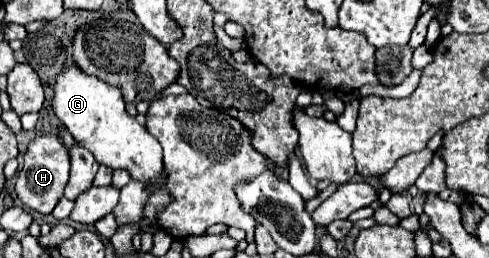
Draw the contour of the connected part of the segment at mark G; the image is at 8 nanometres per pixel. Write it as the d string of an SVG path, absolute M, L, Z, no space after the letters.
M71 63L63 67L61 73L55 77L51 109L55 117L71 131L73 139L95 155L99 165L125 169L129 171L131 179L147 185L151 195L149 203L143 207L143 221L139 223L139 227L141 231L157 231L159 213L171 203L171 193L165 187L161 145L143 125L137 123L135 117L125 111L121 91L113 85L107 85L95 75L83 73L75 63Z

